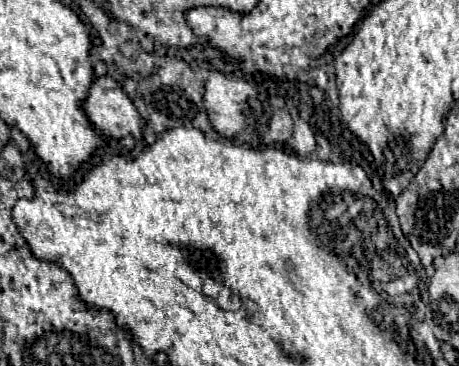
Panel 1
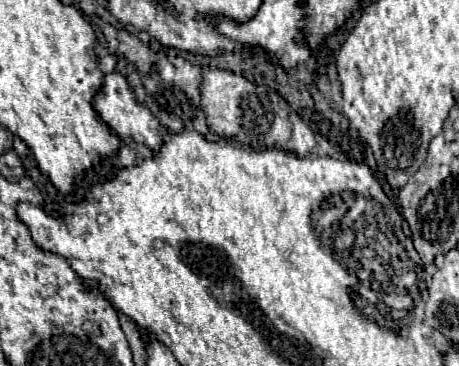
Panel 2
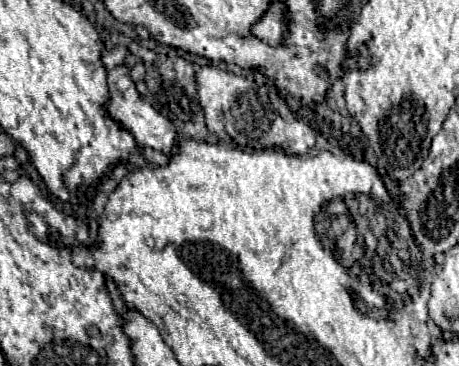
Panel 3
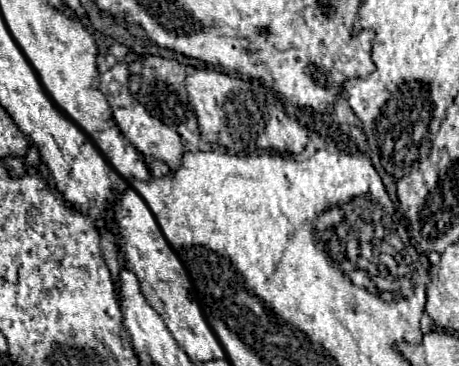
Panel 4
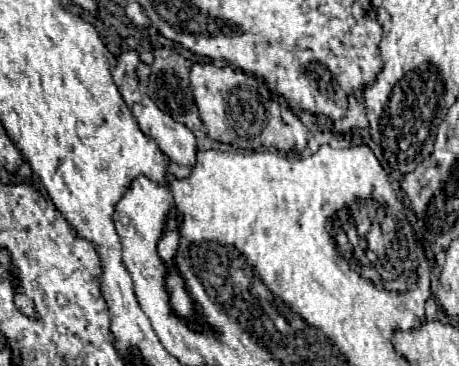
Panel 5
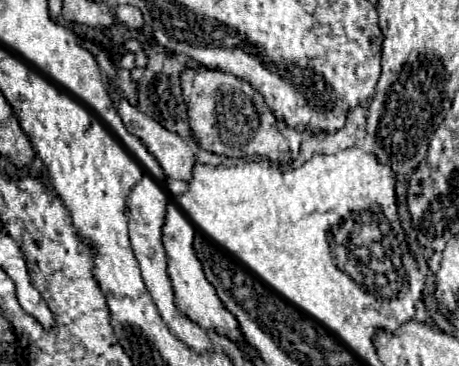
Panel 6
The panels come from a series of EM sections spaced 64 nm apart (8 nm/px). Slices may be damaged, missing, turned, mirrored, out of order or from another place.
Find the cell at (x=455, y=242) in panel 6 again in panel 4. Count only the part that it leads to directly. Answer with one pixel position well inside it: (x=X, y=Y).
(x=450, y=302)

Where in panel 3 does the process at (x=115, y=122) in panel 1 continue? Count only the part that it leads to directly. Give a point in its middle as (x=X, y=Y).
(x=149, y=128)

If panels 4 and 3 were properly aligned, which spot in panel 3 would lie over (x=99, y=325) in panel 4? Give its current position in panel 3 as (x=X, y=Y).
(x=93, y=328)

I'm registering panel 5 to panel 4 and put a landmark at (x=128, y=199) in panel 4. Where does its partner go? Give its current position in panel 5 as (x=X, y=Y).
(x=119, y=204)

